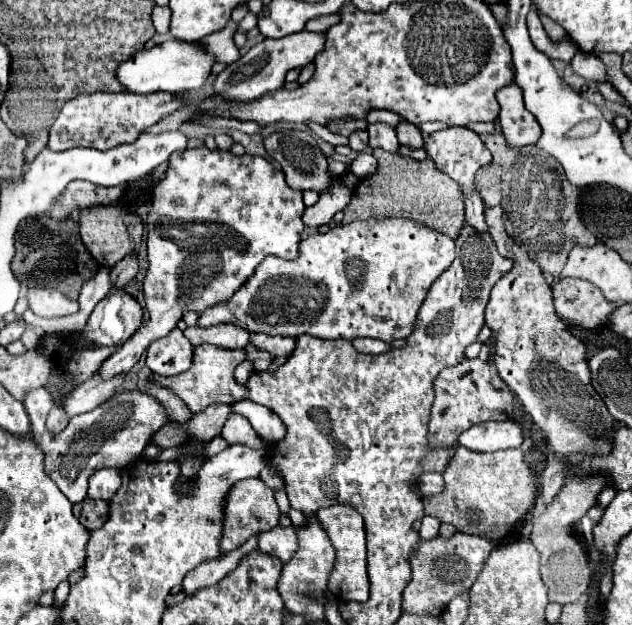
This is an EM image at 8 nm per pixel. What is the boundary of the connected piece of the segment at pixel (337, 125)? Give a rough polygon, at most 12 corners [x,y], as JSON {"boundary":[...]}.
{"boundary":[[332,120],[326,128],[334,134],[350,136],[364,130],[364,120]]}

